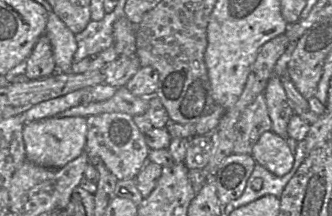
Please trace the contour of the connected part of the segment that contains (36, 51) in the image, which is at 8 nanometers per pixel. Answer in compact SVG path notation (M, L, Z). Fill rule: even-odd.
M44 34L23 64L23 74L27 79L34 80L52 76L54 73L56 73L56 64L52 44Z

